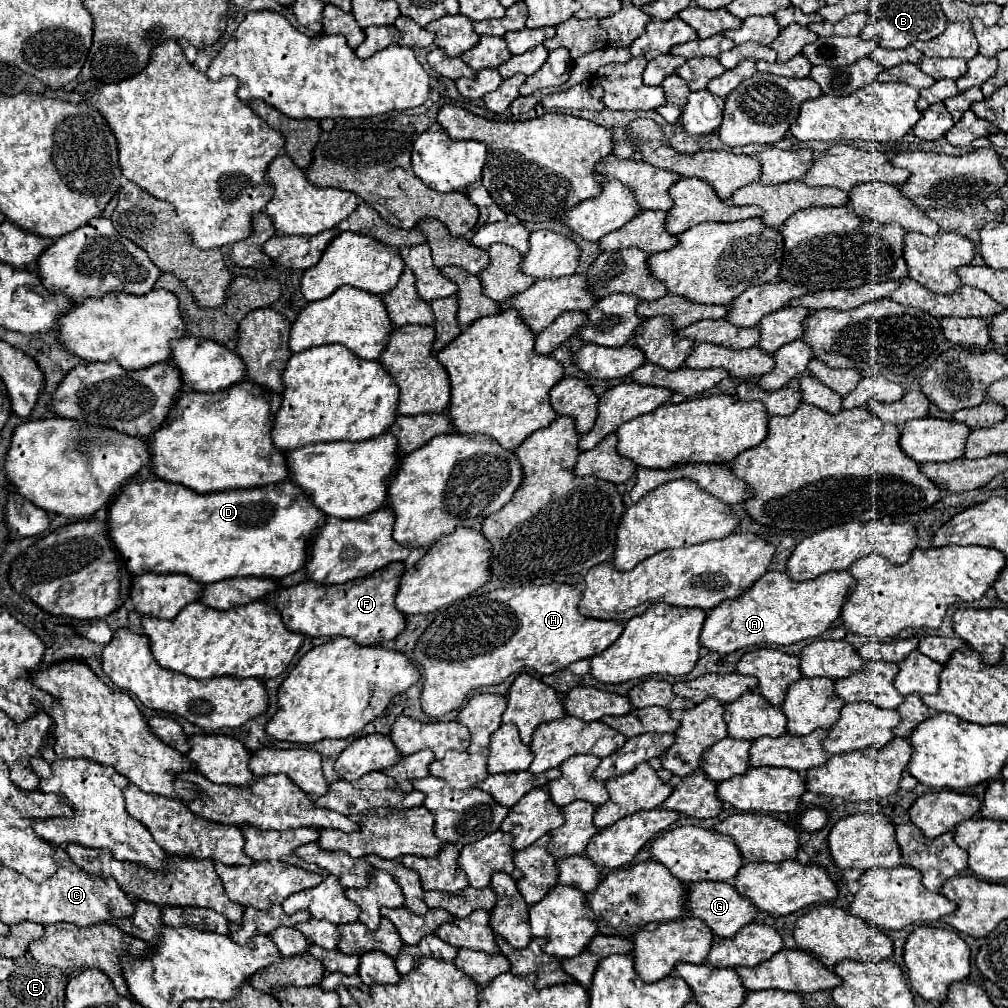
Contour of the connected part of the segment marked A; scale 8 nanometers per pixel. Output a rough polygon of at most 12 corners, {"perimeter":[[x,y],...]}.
{"perimeter":[[769,570],[707,612],[719,654],[789,646],[839,618],[855,578]]}

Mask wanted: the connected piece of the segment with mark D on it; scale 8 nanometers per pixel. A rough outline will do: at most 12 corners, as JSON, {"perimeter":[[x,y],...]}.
{"perimeter":[[295,482],[127,484],[127,570],[283,578],[325,516]]}

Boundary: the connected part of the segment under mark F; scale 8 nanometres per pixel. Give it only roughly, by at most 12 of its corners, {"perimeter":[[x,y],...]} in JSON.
{"perimeter":[[403,564],[343,586],[307,580],[265,596],[289,630],[395,640]]}

